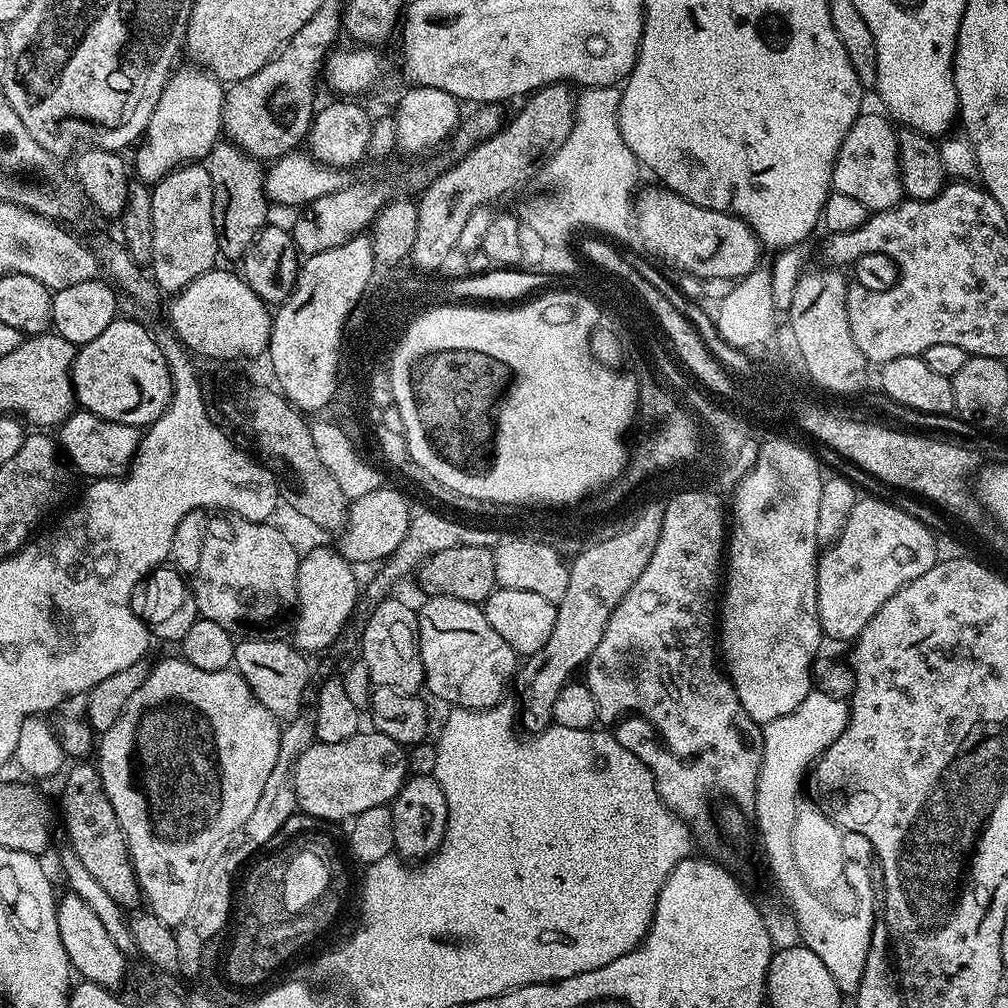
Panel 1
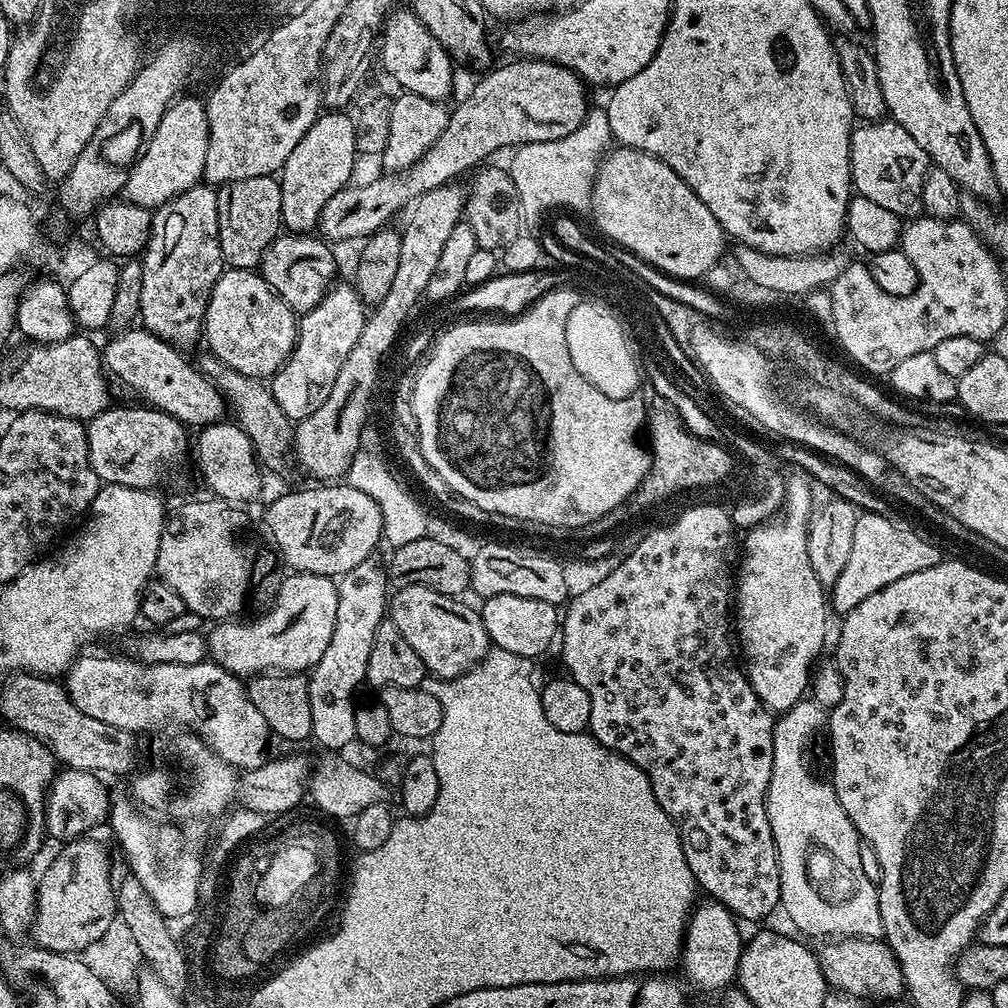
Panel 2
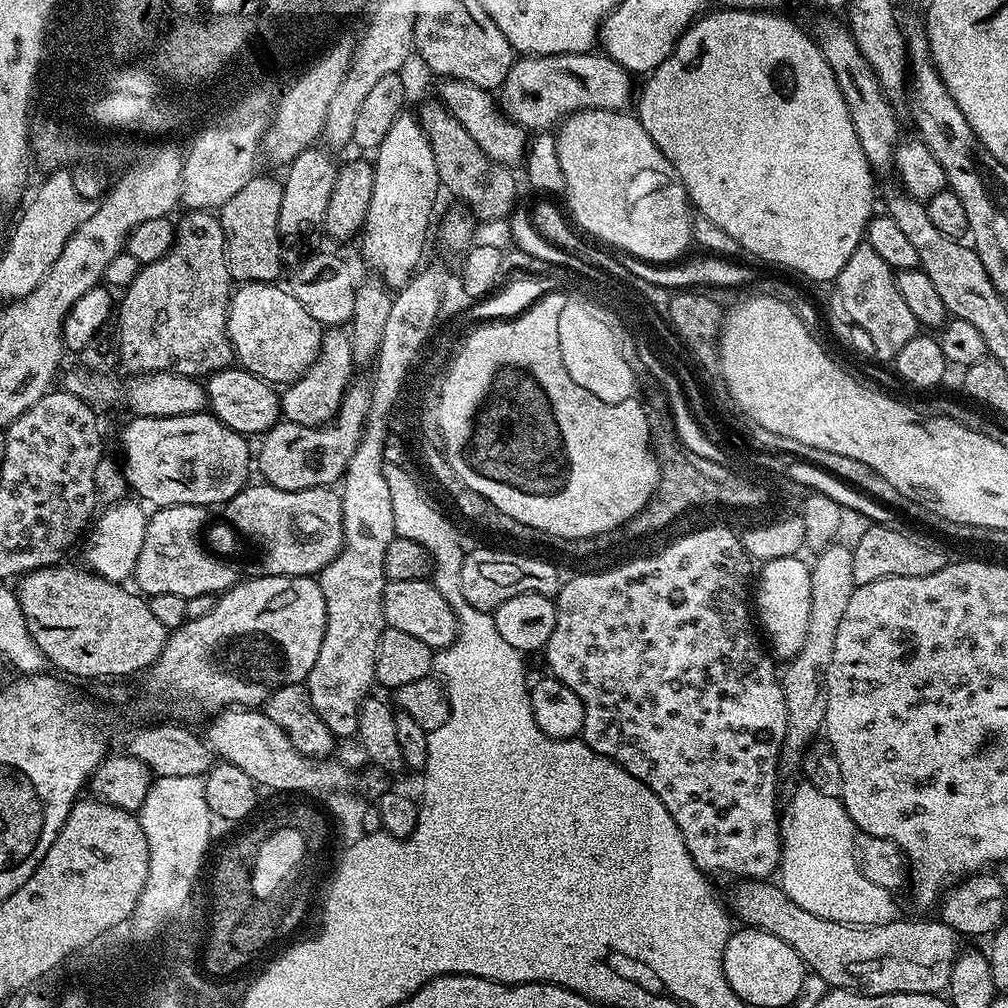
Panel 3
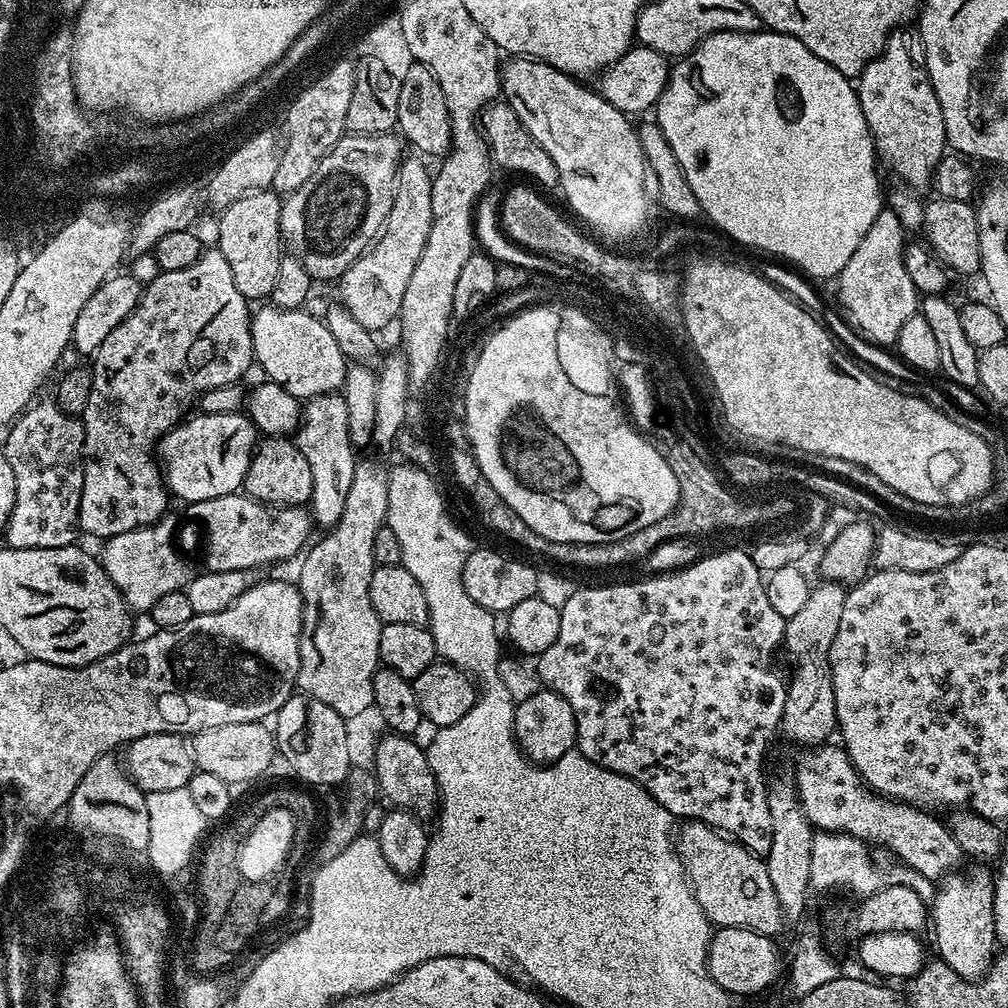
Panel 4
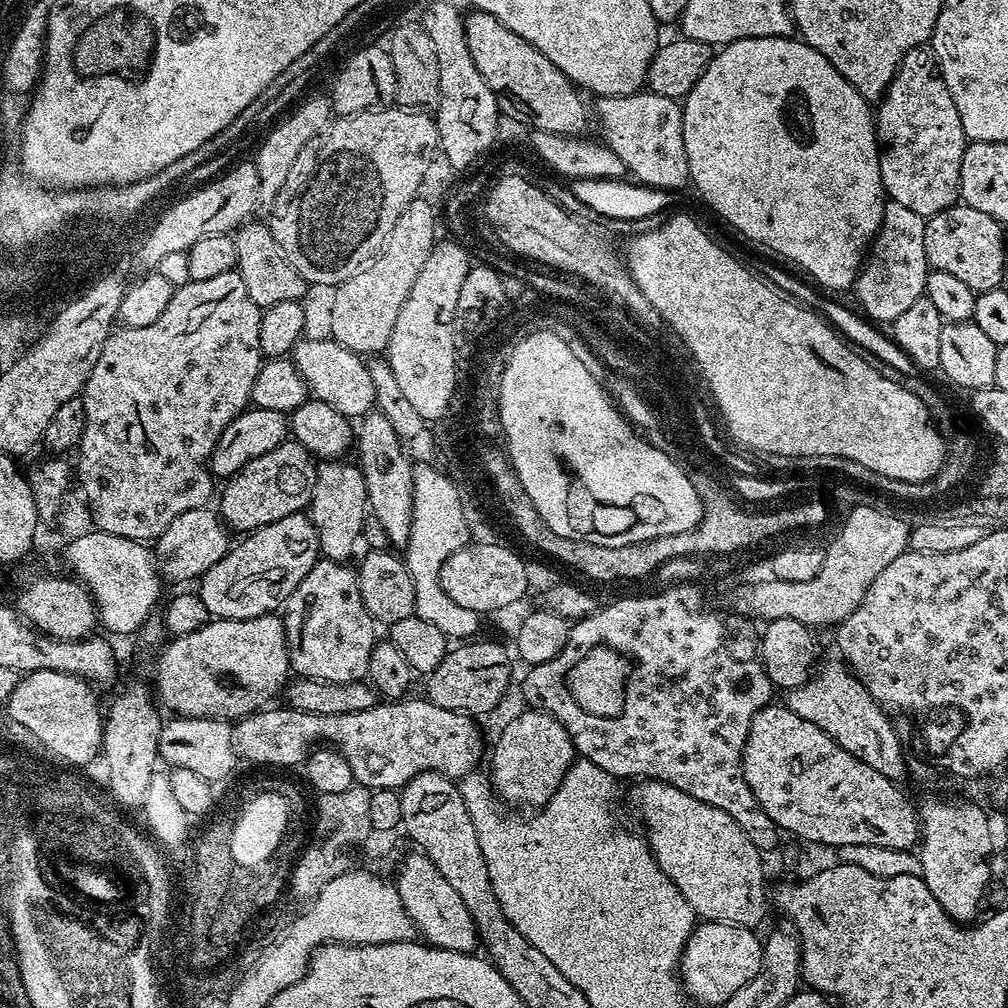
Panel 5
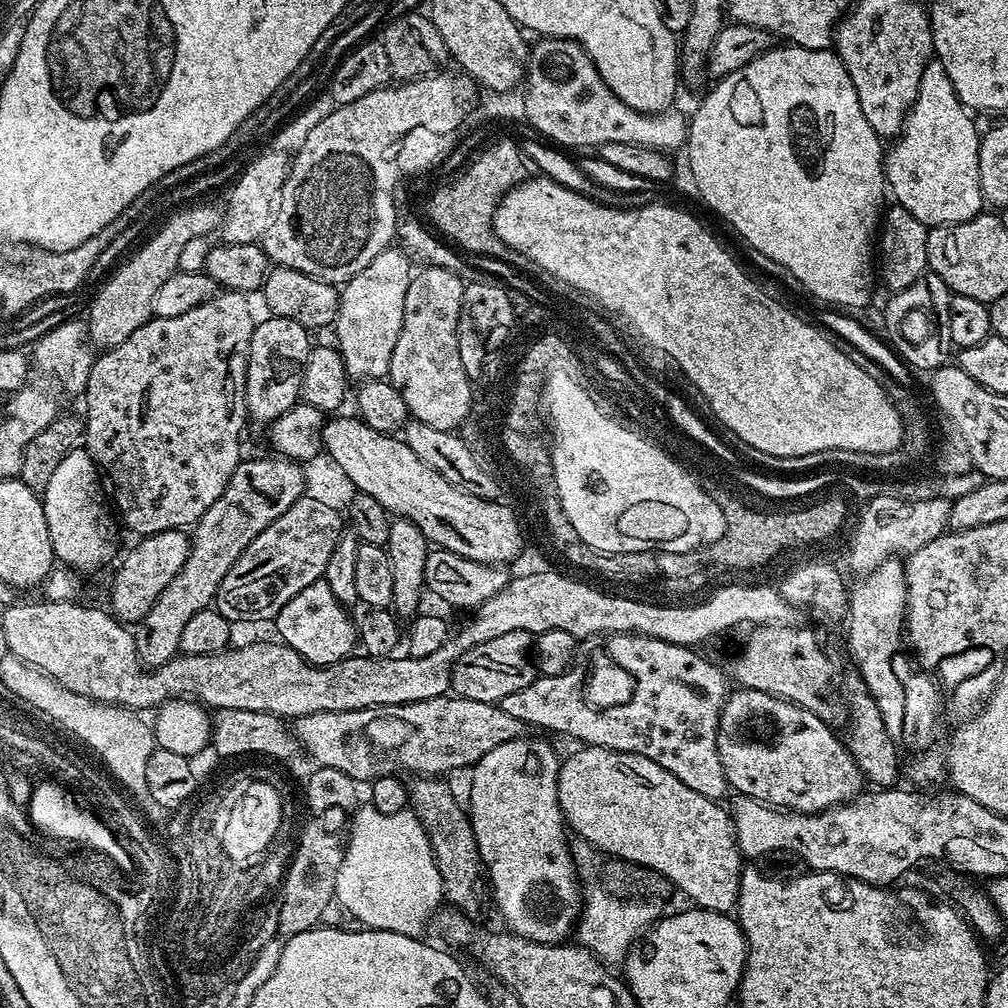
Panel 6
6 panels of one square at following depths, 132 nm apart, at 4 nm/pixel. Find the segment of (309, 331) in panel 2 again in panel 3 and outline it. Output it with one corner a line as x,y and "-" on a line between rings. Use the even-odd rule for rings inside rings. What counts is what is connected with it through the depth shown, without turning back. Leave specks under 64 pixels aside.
340,328
327,329
320,339
320,353
314,363
294,383
287,385
280,397
280,415
285,420
316,428
336,417
345,390
353,379
356,365
350,353
347,333

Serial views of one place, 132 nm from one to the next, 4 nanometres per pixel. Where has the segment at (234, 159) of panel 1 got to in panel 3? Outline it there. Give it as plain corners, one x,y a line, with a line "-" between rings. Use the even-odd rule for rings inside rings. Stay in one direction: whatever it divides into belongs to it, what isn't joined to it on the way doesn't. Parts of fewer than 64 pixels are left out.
253,176
230,202
219,209
218,219
224,235
224,257
228,273
237,285
270,284
279,281
282,269
278,210
282,206
283,183
272,176

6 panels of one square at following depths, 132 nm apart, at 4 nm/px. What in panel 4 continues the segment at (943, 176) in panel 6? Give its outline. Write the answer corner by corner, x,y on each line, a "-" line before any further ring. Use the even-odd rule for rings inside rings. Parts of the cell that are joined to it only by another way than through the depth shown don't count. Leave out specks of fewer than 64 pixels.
897,30
889,36
886,46
874,59
864,67
855,85
856,96
860,99
862,114
868,123
872,142
876,145
879,159
892,167
901,185
912,190
921,190
933,183
938,162
946,154
946,126
942,118
942,106
938,102
938,94
934,94
934,86
926,71
928,55
920,40
919,31

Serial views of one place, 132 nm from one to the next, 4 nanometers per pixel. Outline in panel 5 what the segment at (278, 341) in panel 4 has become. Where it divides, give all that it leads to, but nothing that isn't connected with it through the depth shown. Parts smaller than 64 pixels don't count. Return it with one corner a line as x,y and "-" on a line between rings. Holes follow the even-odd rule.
301,338
290,353
290,359
302,378
308,384
309,393
315,399
326,402
326,406
334,406
343,416
363,418
373,411
376,394
374,382
370,379
367,363
357,353
344,348
337,340
308,340

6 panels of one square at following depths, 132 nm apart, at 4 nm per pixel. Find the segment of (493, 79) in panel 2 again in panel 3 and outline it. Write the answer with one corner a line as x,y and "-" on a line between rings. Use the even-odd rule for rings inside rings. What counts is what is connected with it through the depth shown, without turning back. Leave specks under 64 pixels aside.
593,50
591,52
583,52
582,54
554,54
553,56
524,56
517,59
513,63
511,70
506,74
504,83
500,85
498,89
498,103
500,105
500,111
504,115
514,121
515,124
521,124
526,130
533,130
532,128
540,128
536,130
552,130
557,127
565,118
575,114
575,112
581,112
582,110
610,110
611,112
617,110
624,110
633,103
634,100
634,88
632,92
632,80
634,80
633,73
627,72
622,66
618,66
618,62
614,62
608,56
601,54
599,51

